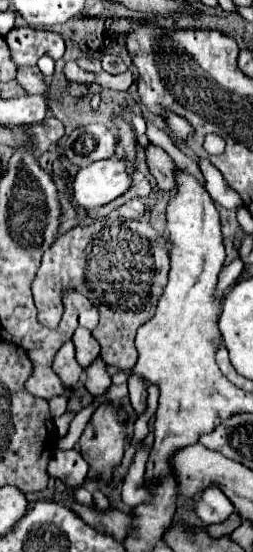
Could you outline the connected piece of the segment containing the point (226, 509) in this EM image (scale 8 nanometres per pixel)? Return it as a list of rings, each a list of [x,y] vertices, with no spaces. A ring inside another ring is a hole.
[[[210,486],[210,490],[204,490],[202,498],[196,504],[196,514],[202,518],[206,526],[228,520],[232,512],[234,512],[234,506],[216,486]]]

